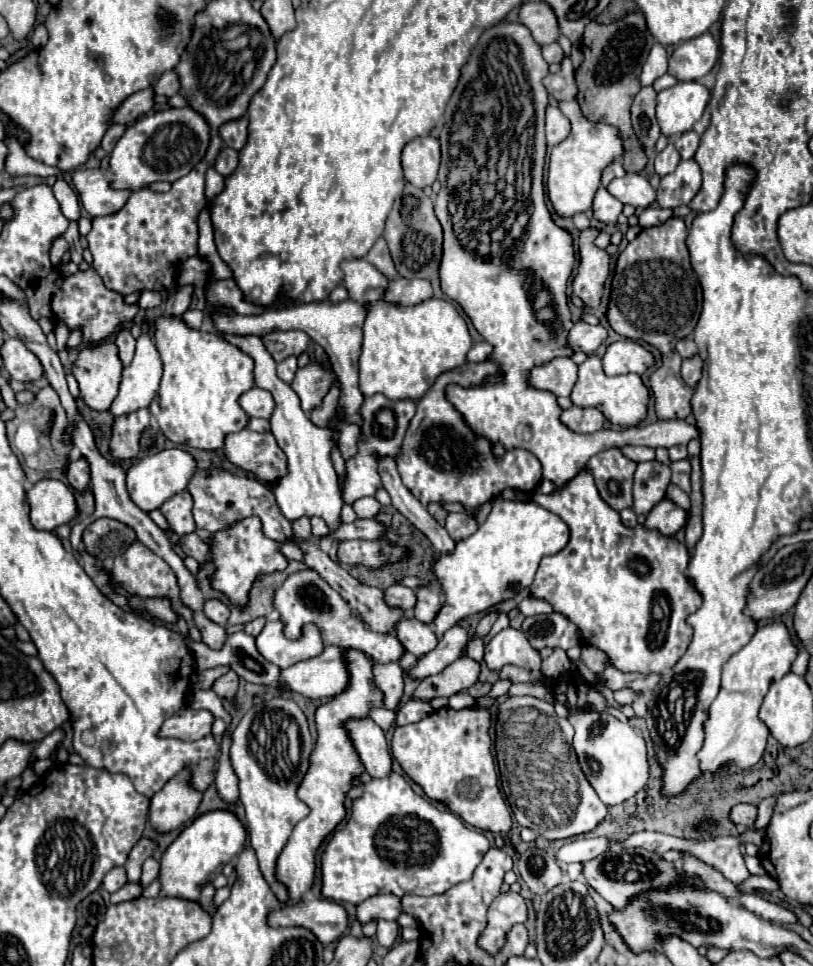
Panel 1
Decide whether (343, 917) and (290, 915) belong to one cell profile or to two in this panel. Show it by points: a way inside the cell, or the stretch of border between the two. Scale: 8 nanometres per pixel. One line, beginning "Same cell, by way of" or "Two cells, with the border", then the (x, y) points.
Same cell, by way of (297, 911)

